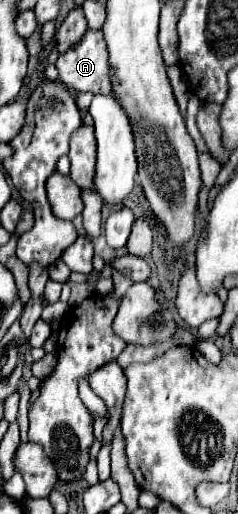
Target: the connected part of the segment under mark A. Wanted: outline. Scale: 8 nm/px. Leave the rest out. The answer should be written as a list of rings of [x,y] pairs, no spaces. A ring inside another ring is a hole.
[[[87,30],[85,36],[57,60],[59,80],[73,92],[111,94],[111,70],[103,32]]]

